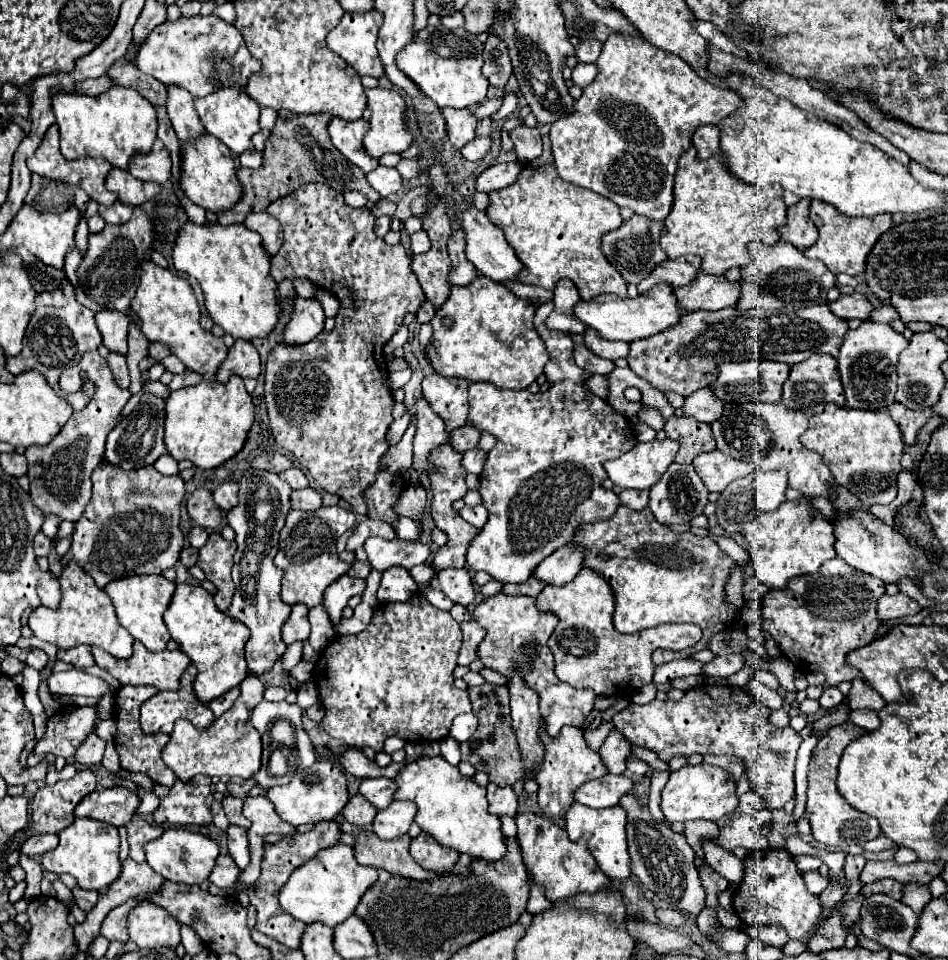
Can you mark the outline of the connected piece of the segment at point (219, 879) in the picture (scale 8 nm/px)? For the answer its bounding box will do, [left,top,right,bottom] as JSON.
[210,854,240,888]

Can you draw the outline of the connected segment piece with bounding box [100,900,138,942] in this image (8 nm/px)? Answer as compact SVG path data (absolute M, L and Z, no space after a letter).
M132 900L132 902L124 902L116 908L110 910L110 914L106 916L106 920L102 922L102 928L100 928L100 934L104 938L108 938L110 942L114 940L120 940L120 942L128 942L128 910L132 910L134 906L138 904L138 900Z

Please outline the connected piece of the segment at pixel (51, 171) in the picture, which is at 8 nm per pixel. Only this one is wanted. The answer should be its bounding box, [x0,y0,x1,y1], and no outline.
[28,124,118,204]

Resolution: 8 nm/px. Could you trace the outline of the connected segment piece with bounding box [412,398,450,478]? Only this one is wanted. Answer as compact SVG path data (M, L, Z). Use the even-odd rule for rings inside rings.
M424 398L416 400L416 408L414 414L418 416L418 430L416 430L416 438L414 438L414 462L412 468L422 476L430 476L434 472L434 466L430 464L428 456L432 452L432 448L444 446L450 442L450 434L446 432L446 424L444 420L440 420L440 416L436 416L432 412L432 408L428 406L428 402Z

